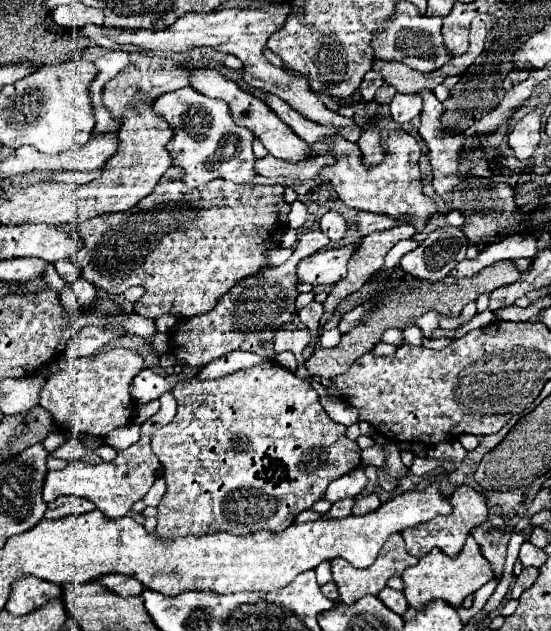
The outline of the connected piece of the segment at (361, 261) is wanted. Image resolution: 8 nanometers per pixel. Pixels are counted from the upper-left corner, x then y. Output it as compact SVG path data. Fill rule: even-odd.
M399 226L383 232L373 232L369 236L363 236L361 242L355 248L355 256L347 262L347 276L339 280L333 290L329 292L327 300L323 302L325 313L320 319L319 330L333 316L335 306L355 290L359 290L383 264L383 256L403 238L413 238L415 228L409 226Z

